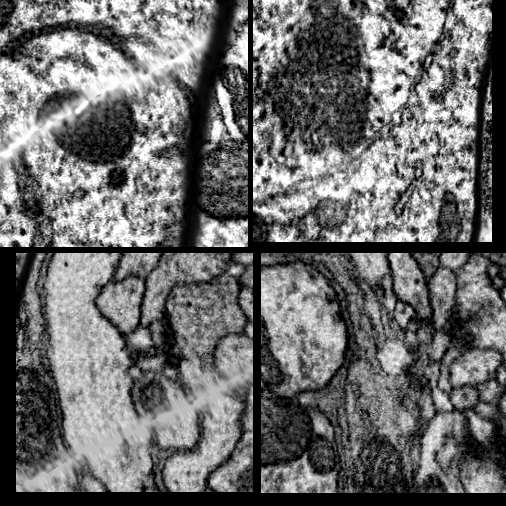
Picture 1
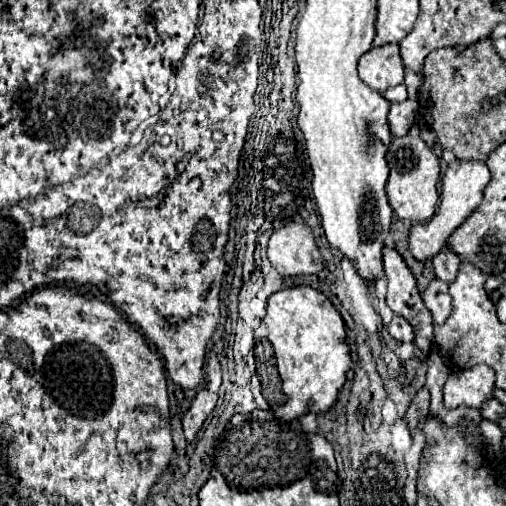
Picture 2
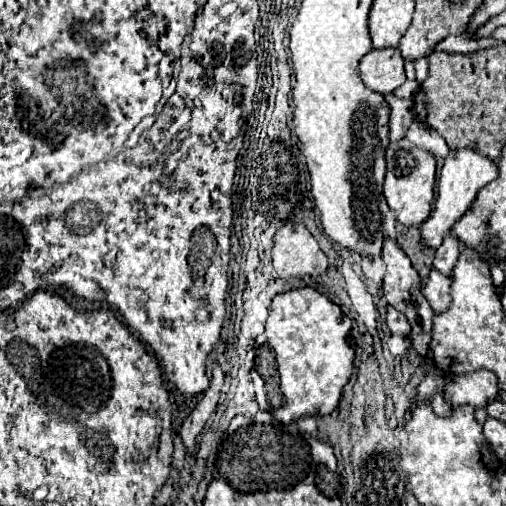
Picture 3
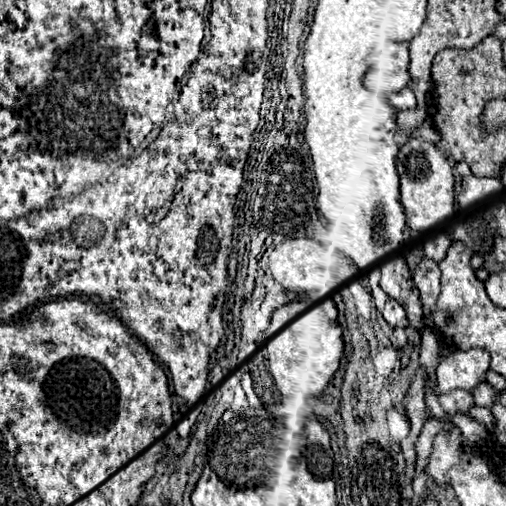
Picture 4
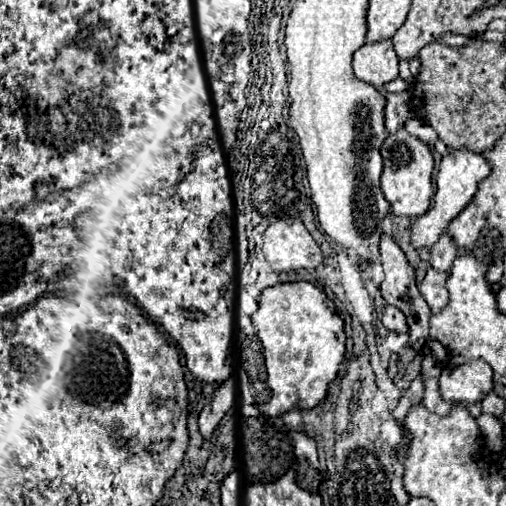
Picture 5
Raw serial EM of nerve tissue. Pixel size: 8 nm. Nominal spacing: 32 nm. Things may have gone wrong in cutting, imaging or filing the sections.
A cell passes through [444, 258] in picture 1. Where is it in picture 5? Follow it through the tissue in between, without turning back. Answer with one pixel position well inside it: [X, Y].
[443, 254]

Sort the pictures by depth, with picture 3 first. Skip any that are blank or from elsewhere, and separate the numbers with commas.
3, 5, 2, 4, 1

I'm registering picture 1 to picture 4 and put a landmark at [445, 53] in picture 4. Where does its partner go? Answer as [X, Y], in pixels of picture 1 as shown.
[179, 290]

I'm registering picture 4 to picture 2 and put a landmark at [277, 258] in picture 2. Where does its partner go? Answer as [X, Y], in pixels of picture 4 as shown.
[281, 272]

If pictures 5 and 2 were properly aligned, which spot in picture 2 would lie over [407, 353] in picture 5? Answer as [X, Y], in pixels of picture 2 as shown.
[413, 359]

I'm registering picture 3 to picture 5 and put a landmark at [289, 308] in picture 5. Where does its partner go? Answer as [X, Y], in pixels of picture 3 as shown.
[296, 314]

